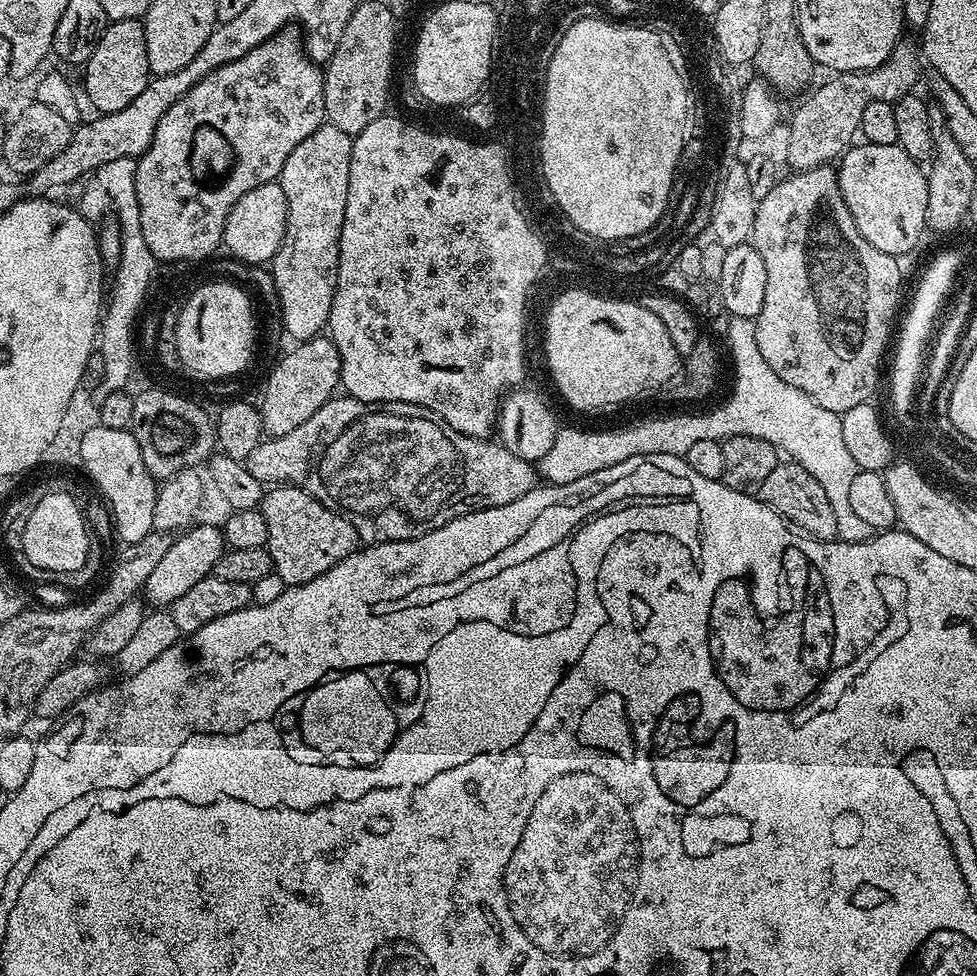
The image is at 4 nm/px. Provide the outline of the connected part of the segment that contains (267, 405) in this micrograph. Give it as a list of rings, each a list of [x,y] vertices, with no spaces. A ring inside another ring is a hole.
[[[313,338],[297,343],[293,352],[288,352],[272,368],[272,373],[268,376],[268,381],[264,384],[264,397],[258,400],[262,426],[268,436],[281,436],[290,434],[290,430],[295,430],[306,422],[306,418],[313,416],[320,407],[330,399],[333,399],[332,391],[340,384],[340,355],[330,338]]]

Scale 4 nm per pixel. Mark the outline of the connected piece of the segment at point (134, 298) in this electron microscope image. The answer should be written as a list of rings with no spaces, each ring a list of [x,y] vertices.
[[[118,158],[114,162],[106,162],[95,171],[98,181],[102,182],[103,189],[111,200],[121,238],[120,258],[114,264],[116,273],[113,276],[111,273],[110,276],[110,291],[102,308],[98,329],[98,350],[106,362],[106,374],[102,385],[105,393],[121,391],[125,387],[124,383],[132,376],[132,363],[136,360],[136,315],[148,296],[152,275],[158,267],[156,256],[150,254],[150,246],[146,246],[146,238],[142,238],[142,218],[134,190],[135,172],[136,160],[133,158]]]

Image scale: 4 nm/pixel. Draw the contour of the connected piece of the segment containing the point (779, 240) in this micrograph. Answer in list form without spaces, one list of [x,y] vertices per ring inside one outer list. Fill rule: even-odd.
[[[823,166],[804,171],[793,171],[789,175],[785,175],[777,182],[774,190],[770,190],[770,194],[766,194],[766,198],[759,200],[756,205],[754,230],[750,243],[756,247],[758,254],[762,254],[762,262],[766,262],[767,276],[766,302],[762,304],[762,310],[756,315],[754,321],[756,341],[758,350],[762,350],[762,358],[766,358],[770,370],[774,370],[774,374],[778,374],[778,378],[782,378],[782,382],[790,382],[790,386],[810,394],[810,398],[814,402],[818,402],[818,406],[826,406],[826,410],[842,414],[854,406],[867,404],[873,399],[872,391],[875,390],[876,383],[880,380],[880,363],[884,360],[884,351],[887,348],[889,351],[890,341],[894,336],[892,323],[896,320],[896,311],[900,308],[900,295],[904,292],[904,272],[900,269],[901,261],[897,257],[876,249],[870,242],[866,242],[866,238],[862,238],[862,230],[858,230],[858,222],[854,218],[854,214],[850,214],[850,206],[846,206],[846,198],[842,198],[840,177],[835,167]],[[786,210],[792,210],[794,218],[798,218],[798,220],[806,220],[814,212],[814,236],[850,236],[850,240],[856,246],[854,248],[778,248],[786,242]]]

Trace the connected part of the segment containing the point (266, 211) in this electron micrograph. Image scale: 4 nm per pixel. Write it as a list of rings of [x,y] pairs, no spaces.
[[[280,182],[254,186],[250,194],[242,194],[230,210],[224,223],[223,247],[228,247],[227,255],[246,265],[267,265],[282,246],[286,234],[286,214],[288,203],[284,185]]]

